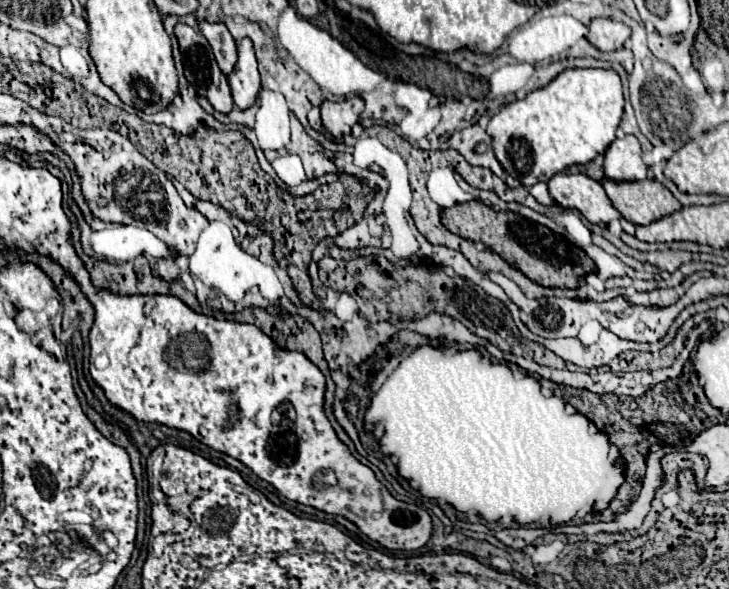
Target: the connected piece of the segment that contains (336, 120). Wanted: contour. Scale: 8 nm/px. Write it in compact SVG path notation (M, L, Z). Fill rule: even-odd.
M352 96L342 102L328 102L326 100L320 106L322 126L334 138L342 138L344 134L350 134L354 124L358 124L362 110L364 110L364 100L360 96Z

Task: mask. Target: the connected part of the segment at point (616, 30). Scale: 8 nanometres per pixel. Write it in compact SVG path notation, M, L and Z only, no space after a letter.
M594 18L588 28L588 42L602 52L612 52L624 46L630 38L630 28L622 22L614 22L610 18Z

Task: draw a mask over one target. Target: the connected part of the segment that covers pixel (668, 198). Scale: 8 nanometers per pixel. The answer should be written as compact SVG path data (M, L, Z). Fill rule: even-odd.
M602 180L602 186L612 200L614 208L632 224L650 224L658 218L670 216L682 208L682 204L656 180L642 182L610 182Z

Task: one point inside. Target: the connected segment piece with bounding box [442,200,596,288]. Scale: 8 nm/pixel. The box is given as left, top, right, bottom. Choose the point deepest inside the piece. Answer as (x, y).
(547, 258)

